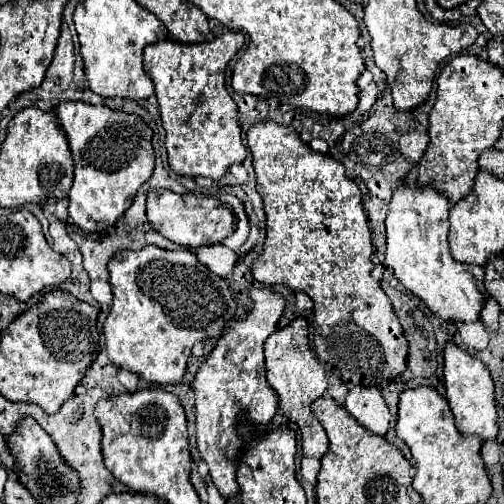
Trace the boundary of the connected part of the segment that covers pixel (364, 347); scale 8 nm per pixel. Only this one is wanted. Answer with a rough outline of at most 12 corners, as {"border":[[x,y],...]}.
{"border":[[291,125],[247,131],[251,277],[313,299],[321,363],[385,387],[409,345],[359,187]]}

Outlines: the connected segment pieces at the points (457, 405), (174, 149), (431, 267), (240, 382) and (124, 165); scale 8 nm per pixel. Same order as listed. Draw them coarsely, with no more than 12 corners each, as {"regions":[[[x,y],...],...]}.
{"regions":[[[447,341],[443,383],[455,425],[497,437],[487,367]],[[229,31],[143,51],[177,175],[243,163]],[[399,185],[387,265],[445,321],[479,321],[484,268],[449,255],[449,201]],[[251,289],[193,379],[197,449],[225,499],[243,441],[277,411],[263,343],[285,297]],[[61,101],[75,161],[69,219],[97,233],[153,173],[139,115]]]}

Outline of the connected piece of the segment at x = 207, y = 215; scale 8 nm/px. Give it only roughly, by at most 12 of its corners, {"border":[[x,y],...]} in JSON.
{"border":[[147,193],[147,217],[189,249],[233,233],[233,211],[217,197]]}

